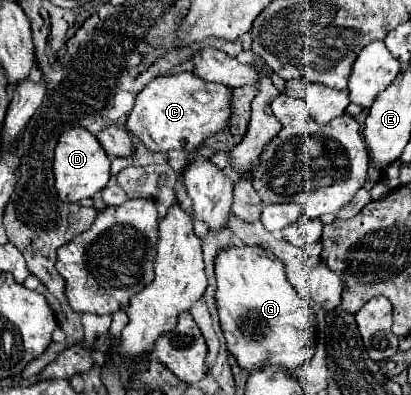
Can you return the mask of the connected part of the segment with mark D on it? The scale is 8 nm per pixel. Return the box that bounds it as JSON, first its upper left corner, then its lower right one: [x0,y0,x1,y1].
[54,128,110,202]

